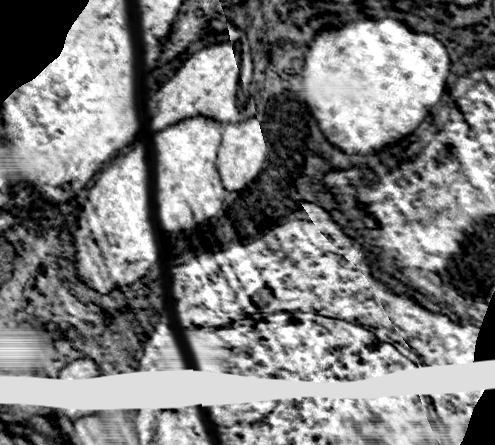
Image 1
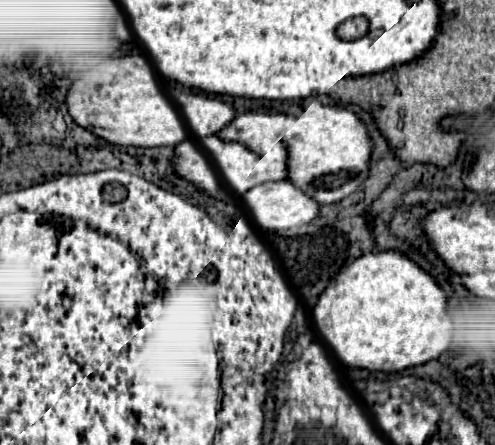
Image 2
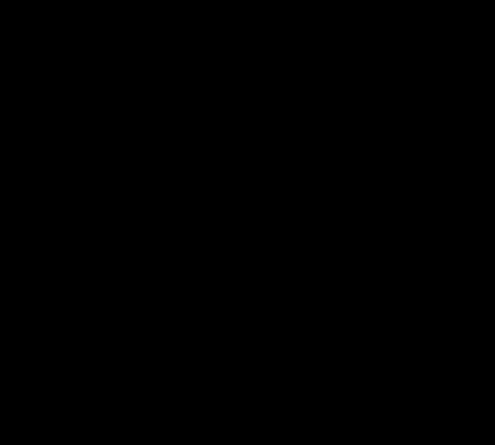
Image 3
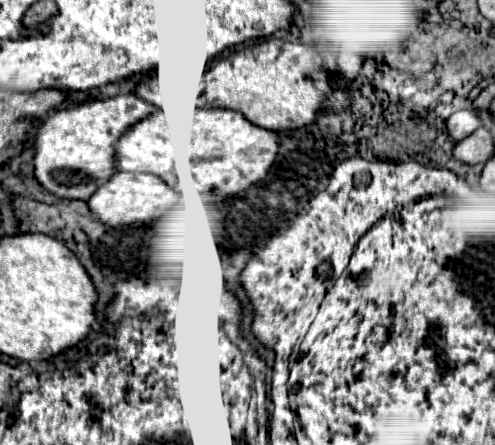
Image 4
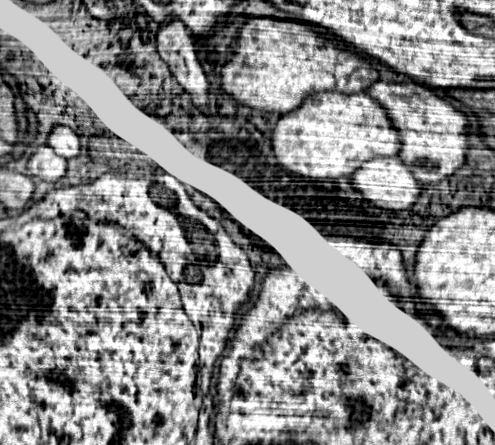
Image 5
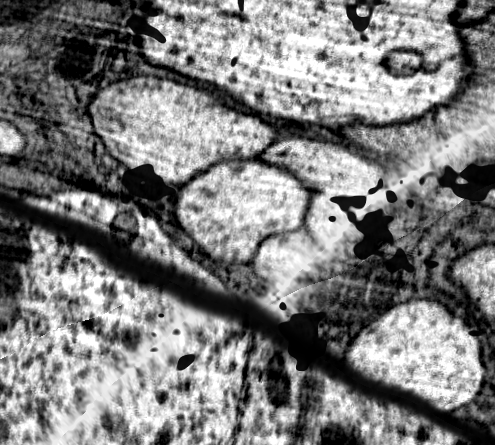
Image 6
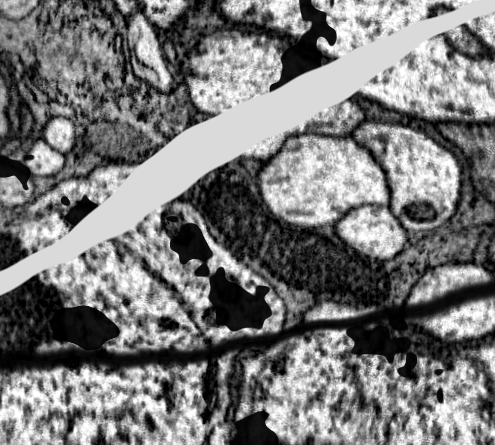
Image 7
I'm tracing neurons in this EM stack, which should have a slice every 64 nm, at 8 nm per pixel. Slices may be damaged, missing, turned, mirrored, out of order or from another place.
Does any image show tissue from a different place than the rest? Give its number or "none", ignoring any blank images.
none

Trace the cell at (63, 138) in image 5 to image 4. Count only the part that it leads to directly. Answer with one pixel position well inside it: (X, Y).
(461, 124)

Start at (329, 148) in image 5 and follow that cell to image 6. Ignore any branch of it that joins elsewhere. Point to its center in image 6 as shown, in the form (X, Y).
(232, 209)

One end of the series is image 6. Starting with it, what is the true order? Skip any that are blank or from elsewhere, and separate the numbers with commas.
6, 2, 1, 4, 7, 5

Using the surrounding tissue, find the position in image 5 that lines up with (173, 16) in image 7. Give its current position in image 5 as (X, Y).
(200, 1)

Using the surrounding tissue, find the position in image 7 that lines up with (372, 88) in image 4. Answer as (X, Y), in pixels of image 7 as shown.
(129, 84)

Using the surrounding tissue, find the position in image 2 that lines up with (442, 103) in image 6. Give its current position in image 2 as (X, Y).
(401, 50)

